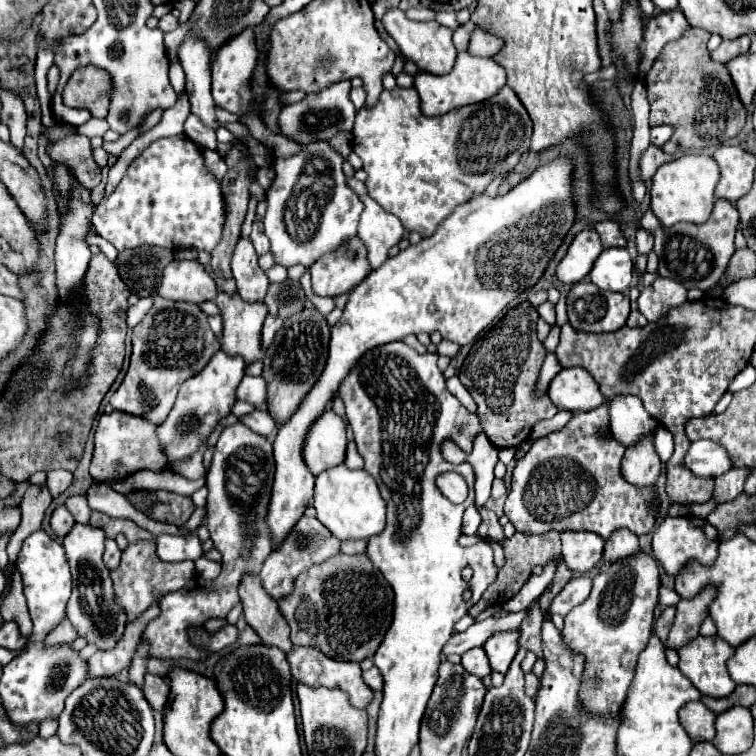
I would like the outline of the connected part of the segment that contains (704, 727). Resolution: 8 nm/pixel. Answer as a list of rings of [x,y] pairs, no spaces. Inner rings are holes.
[[[700,700],[690,702],[680,710],[680,722],[688,730],[688,736],[692,738],[692,742],[712,740],[716,736],[714,720],[716,720],[716,714],[710,708],[706,708]]]

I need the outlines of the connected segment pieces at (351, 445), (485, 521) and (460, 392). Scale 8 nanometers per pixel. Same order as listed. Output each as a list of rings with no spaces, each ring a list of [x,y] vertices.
[[[352,438],[348,440],[348,450],[346,450],[346,460],[344,460],[344,464],[346,464],[348,468],[364,468],[364,460],[362,460],[362,456],[358,454],[356,444]]]
[[[478,508],[478,512],[482,516],[482,524],[478,528],[478,536],[490,536],[492,540],[502,542],[504,540],[504,532],[502,532],[502,526],[498,522],[498,516],[492,510],[486,510],[486,508]]]
[[[452,376],[452,378],[448,378],[446,380],[446,384],[448,384],[448,390],[470,410],[470,412],[476,412],[476,402],[474,402],[474,398],[464,390],[464,386],[460,384],[460,380],[458,380],[458,376]]]

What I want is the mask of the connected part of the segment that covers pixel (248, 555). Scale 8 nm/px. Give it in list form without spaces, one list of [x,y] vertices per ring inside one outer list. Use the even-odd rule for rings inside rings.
[[[240,422],[232,424],[232,426],[226,426],[222,430],[218,442],[216,442],[212,466],[210,466],[208,478],[206,478],[206,488],[210,490],[208,504],[206,504],[206,510],[208,510],[206,526],[210,530],[210,538],[214,542],[214,548],[220,550],[220,554],[222,554],[222,574],[212,581],[205,581],[205,579],[196,575],[184,588],[180,588],[178,592],[170,592],[170,594],[166,594],[160,600],[160,616],[150,620],[146,624],[146,628],[144,628],[144,632],[142,632],[142,640],[148,644],[148,652],[146,652],[148,658],[158,658],[158,660],[186,658],[186,660],[196,660],[196,662],[206,660],[208,652],[200,650],[200,646],[194,646],[190,642],[188,628],[190,626],[200,628],[210,618],[226,618],[226,614],[232,610],[232,606],[240,602],[240,598],[238,598],[238,584],[242,580],[242,574],[244,572],[260,572],[260,566],[262,566],[264,558],[272,552],[270,530],[268,530],[268,526],[264,522],[266,506],[270,502],[272,482],[274,482],[272,440],[252,432],[248,426],[244,426]]]

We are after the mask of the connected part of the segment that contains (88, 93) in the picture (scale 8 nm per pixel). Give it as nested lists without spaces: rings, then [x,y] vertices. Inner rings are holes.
[[[84,66],[70,76],[64,88],[66,106],[88,108],[94,118],[104,118],[108,114],[110,100],[110,78],[102,74],[96,66]]]

